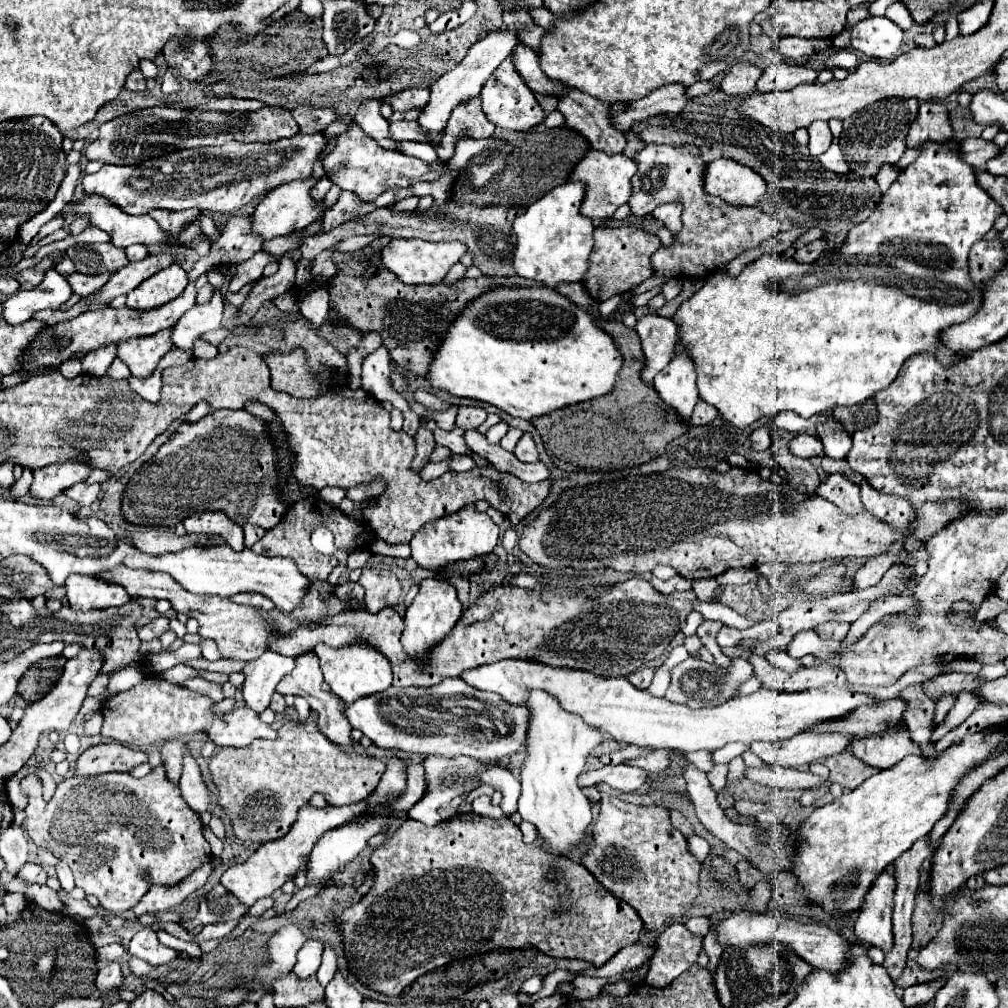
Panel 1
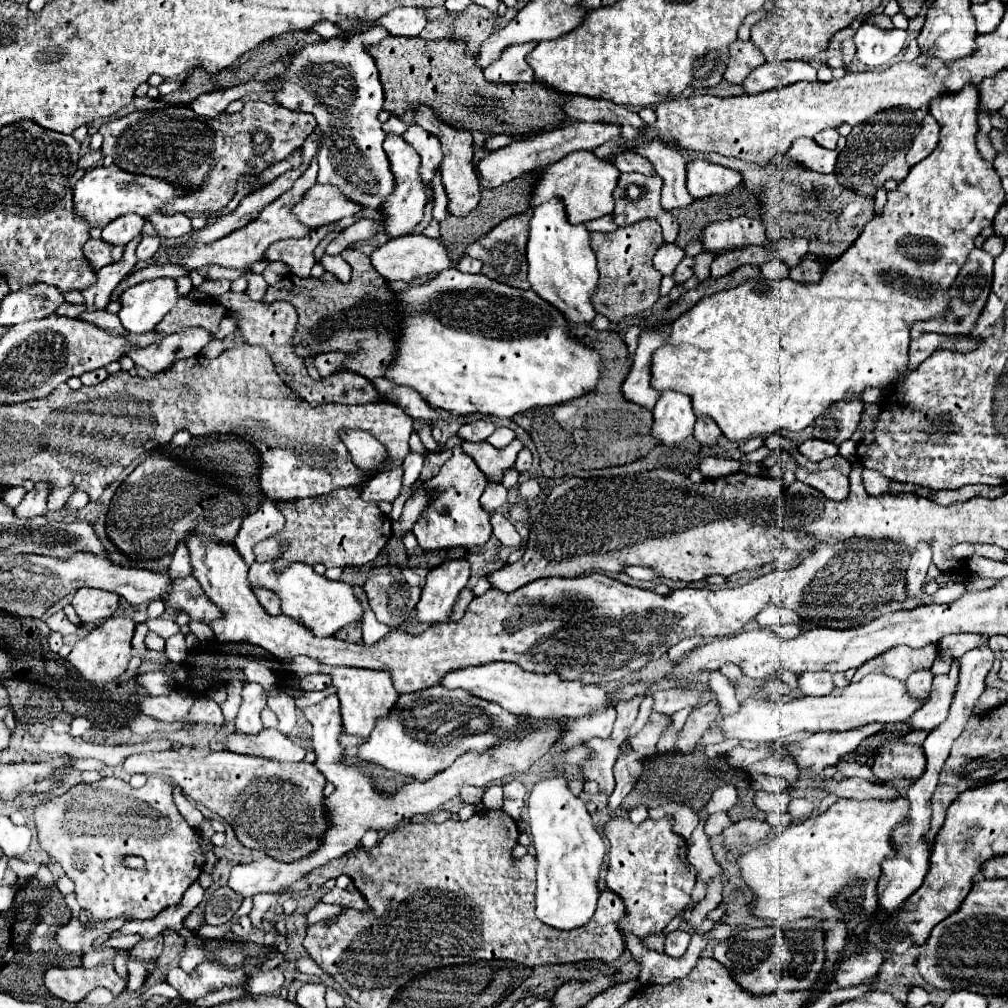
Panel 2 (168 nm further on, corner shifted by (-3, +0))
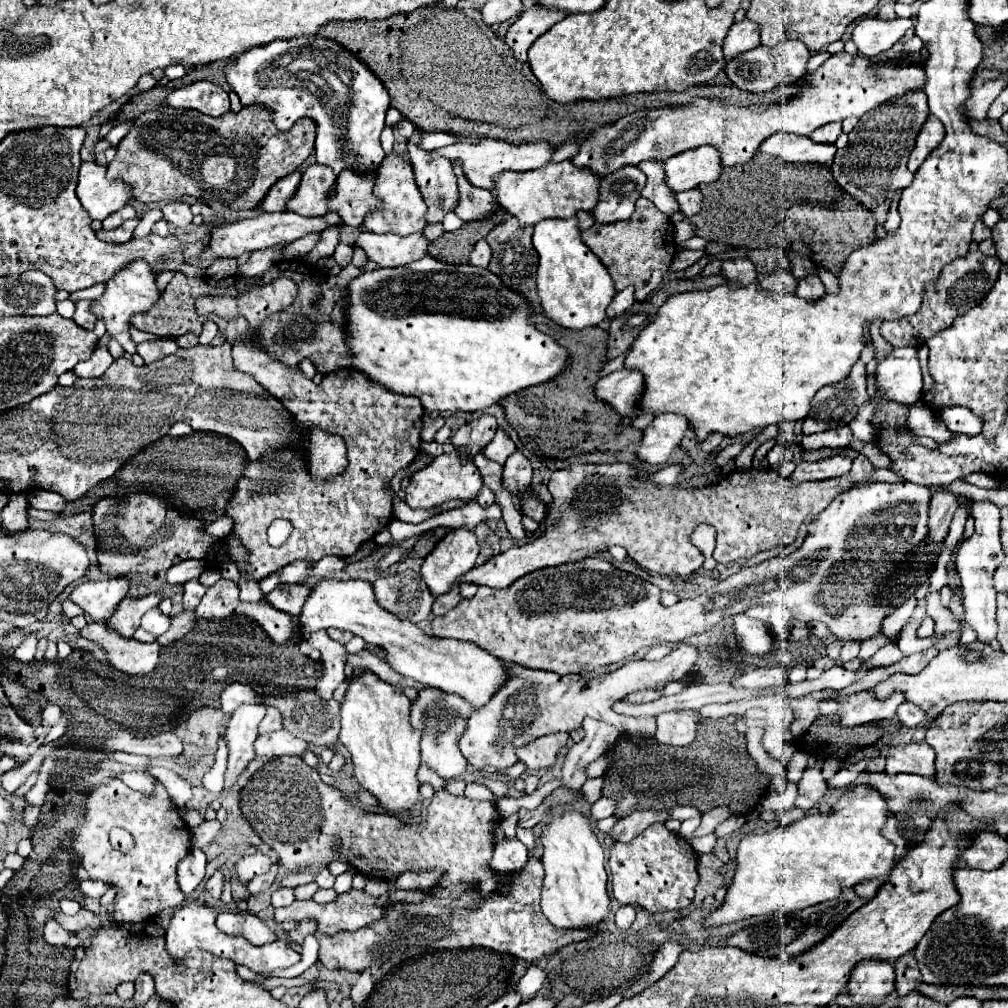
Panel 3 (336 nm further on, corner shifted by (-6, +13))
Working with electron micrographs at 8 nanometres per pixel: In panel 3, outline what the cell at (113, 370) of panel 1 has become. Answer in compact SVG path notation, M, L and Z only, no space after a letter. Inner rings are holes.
M133 260L125 268L121 268L113 278L109 278L105 282L105 292L101 298L93 300L91 312L97 320L105 322L107 334L111 334L111 338L115 338L123 346L125 352L135 354L135 342L129 336L129 318L131 318L131 314L135 314L139 310L151 308L151 304L155 304L155 300L159 300L159 292L155 286L155 274L151 272L147 262Z

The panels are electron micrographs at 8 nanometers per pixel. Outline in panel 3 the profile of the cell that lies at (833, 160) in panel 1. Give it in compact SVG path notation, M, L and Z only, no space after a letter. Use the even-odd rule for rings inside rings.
M775 132L765 142L761 142L759 150L763 154L779 156L787 162L819 162L831 164L837 148L833 144L815 144L809 136Z

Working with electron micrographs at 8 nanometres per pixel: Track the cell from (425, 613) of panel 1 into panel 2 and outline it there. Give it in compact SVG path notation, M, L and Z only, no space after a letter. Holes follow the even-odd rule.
M466 559L448 561L432 569L422 587L422 597L416 605L418 623L448 623L458 599L458 593L466 587L470 577L470 565Z

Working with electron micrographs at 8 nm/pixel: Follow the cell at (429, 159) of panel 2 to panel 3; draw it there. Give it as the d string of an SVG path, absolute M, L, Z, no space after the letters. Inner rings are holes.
M415 130L415 134L411 138L409 144L407 144L407 150L411 154L411 164L413 164L413 172L415 172L415 180L417 180L417 186L419 186L419 192L427 204L427 222L433 222L433 224L439 224L443 222L445 214L447 212L453 212L455 206L459 204L459 194L457 194L457 178L455 178L455 172L453 172L453 166L449 160L433 160L429 162L431 158L431 152L419 148L419 138L423 136L423 132Z

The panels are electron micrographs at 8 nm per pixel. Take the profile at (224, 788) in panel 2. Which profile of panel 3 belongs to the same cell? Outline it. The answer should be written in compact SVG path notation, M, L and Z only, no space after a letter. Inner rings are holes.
M283 756L279 760L269 762L269 772L261 770L255 774L255 778L247 784L247 788L241 794L241 808L249 824L255 828L255 832L267 842L273 852L277 854L279 862L291 870L307 870L311 866L327 866L333 860L349 862L359 872L367 876L375 876L377 880L397 878L407 870L427 870L427 868L445 868L447 874L439 878L437 886L427 894L427 900L423 904L405 904L403 908L395 908L383 924L375 924L375 928L361 928L359 932L341 932L339 936L319 936L315 932L321 950L319 950L319 962L329 970L351 970L351 972L365 972L371 970L373 982L379 982L395 964L401 964L403 960L409 960L411 956L419 956L429 950L443 950L443 948L473 948L483 946L497 952L507 952L519 958L525 958L529 962L535 962L543 956L549 956L557 952L559 948L579 942L585 938L591 938L591 932L579 932L579 930L561 930L555 928L541 912L539 900L541 900L541 880L543 880L543 864L537 858L529 858L527 866L513 874L513 880L503 886L501 876L493 872L487 864L493 852L491 844L491 832L495 826L499 826L499 814L495 810L493 802L475 802L465 796L453 796L449 792L437 792L431 800L427 820L417 826L409 826L401 820L395 820L395 816L387 814L371 814L363 812L361 808L353 806L351 800L347 800L341 792L321 782L319 772L309 768L301 758L297 756ZM335 836L341 836L343 850L337 854L331 850ZM481 900L479 910L467 912L467 908ZM447 910L453 910L455 916L447 916Z

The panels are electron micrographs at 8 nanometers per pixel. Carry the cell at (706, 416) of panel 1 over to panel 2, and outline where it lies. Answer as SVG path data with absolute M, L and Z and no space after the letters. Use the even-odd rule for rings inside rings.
M700 417L696 421L696 427L694 427L694 437L700 441L700 443L706 443L706 445L712 445L716 443L716 439L720 437L720 427L716 425L716 421L712 417Z

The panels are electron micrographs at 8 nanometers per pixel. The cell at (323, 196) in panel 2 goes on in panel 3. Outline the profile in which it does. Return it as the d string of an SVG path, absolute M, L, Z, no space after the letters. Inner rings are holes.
M343 170L337 176L337 190L329 204L331 212L339 212L343 224L347 226L361 226L363 218L375 208L381 208L383 202L373 194L375 186L375 172L371 174L357 174L353 170Z

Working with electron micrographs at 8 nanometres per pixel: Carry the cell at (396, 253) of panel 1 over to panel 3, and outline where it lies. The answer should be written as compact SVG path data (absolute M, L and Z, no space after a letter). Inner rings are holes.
M361 232L355 240L355 246L363 248L367 258L381 268L397 268L409 262L415 262L427 254L429 242L423 234L373 234Z

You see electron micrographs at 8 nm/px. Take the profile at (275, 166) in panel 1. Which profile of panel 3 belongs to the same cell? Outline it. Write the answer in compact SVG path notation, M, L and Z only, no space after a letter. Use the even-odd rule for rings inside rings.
M83 162L79 170L77 198L91 220L105 220L131 200L131 188L121 180L107 180L105 174L105 166L97 162Z

